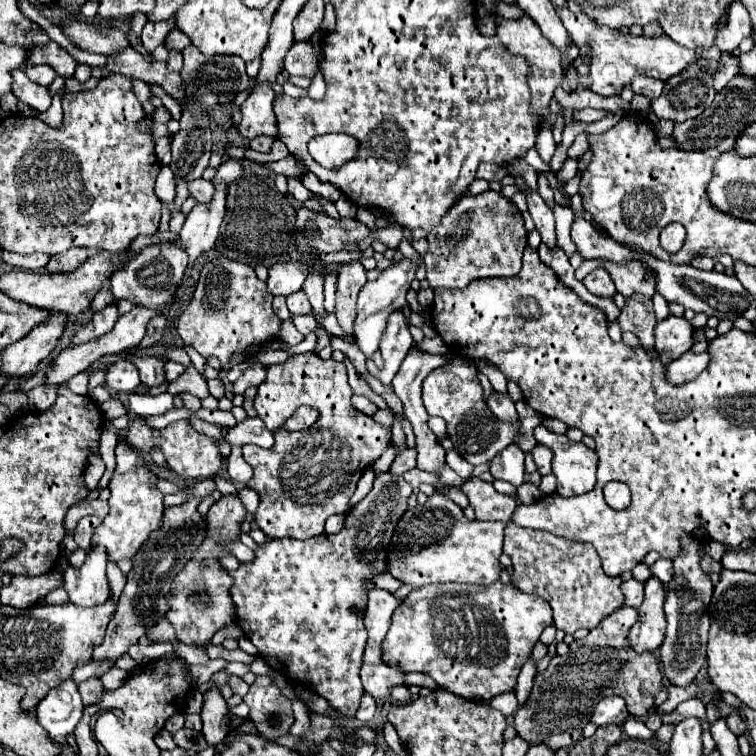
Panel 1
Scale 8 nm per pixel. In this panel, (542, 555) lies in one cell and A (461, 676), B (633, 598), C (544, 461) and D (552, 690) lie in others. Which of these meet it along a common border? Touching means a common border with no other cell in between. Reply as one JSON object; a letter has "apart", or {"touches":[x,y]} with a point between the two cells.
{"A":{"touches":[536,595]},"B":{"touches":[622,592]},"C":"apart","D":{"touches":[606,617]}}

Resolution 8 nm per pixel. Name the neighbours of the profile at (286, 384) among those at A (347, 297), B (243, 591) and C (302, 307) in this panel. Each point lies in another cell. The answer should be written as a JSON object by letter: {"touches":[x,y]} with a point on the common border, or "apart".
{"A":"apart","B":{"touches":[295,537]},"C":"apart"}

